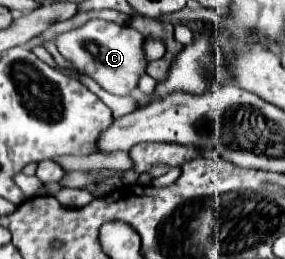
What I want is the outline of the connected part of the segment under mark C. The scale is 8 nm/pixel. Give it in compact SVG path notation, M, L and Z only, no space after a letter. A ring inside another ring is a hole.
M101 19L87 21L83 27L71 29L67 33L59 33L55 37L55 45L59 53L71 63L75 63L75 67L81 73L93 77L105 91L113 95L129 95L137 87L141 73L145 73L147 61L143 59L143 51L141 51L143 41L145 41L143 35L133 27L117 25Z

